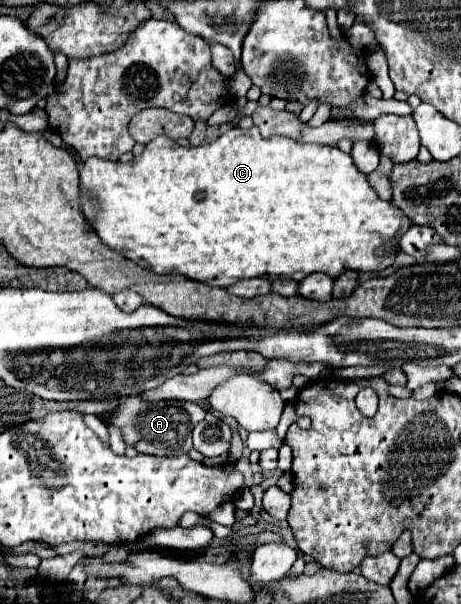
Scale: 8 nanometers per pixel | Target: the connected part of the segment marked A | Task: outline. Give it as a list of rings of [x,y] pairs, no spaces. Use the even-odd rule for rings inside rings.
[[[129,396],[119,402],[119,406],[109,414],[107,424],[121,430],[123,442],[133,446],[139,454],[151,456],[179,456],[191,450],[191,432],[197,422],[205,418],[203,406],[197,402],[183,402],[183,400],[161,400],[149,402],[143,406],[139,396]]]

